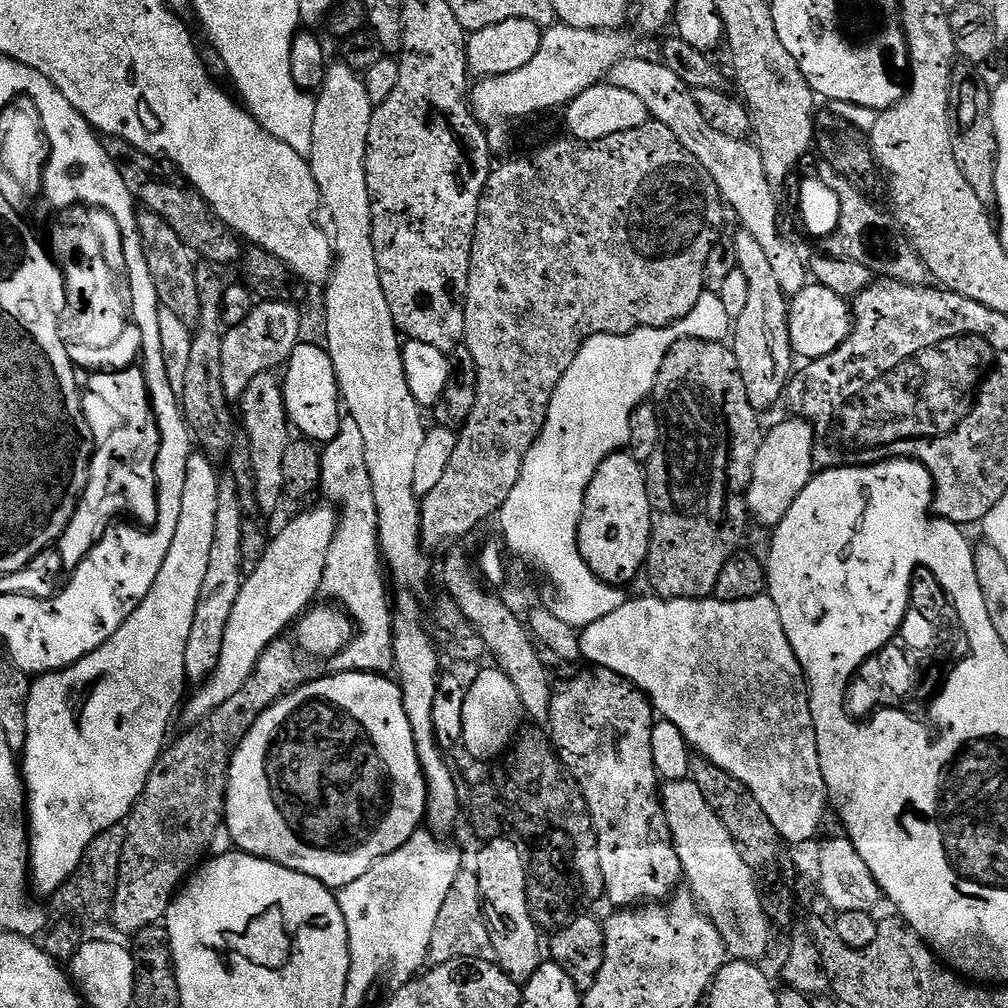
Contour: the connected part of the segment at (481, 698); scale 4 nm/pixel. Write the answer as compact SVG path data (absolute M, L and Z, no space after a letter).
M491 666L480 672L467 685L462 706L462 748L465 748L476 760L492 760L503 757L509 751L514 737L521 731L520 719L526 713L518 698L518 690L514 690L514 682L499 667Z

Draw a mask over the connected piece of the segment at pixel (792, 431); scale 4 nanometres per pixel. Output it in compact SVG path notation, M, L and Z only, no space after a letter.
M791 418L776 424L763 433L760 449L754 458L752 481L748 487L748 510L753 521L756 520L767 530L775 529L782 522L786 510L794 506L798 494L806 490L806 486L814 475L812 463L812 425L807 420Z

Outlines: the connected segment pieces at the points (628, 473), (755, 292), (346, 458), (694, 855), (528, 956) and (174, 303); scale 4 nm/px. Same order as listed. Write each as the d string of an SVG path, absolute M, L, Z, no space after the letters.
M621 450L610 454L602 462L602 466L598 466L590 486L584 492L584 509L580 515L576 537L586 566L590 566L590 570L598 579L613 586L628 586L639 572L641 575L648 562L648 547L652 541L652 511L645 465L634 459L631 452Z
M737 231L734 251L736 267L746 276L746 286L749 287L746 306L742 314L734 317L734 331L731 333L730 347L736 356L738 370L742 374L742 382L746 386L748 401L753 408L763 410L781 403L785 395L790 377L793 375L792 360L794 353L790 334L788 333L789 297L778 286L778 278L774 275L774 268L770 266L770 258L766 258L766 250L762 250L759 242L749 232Z
M344 418L340 421L340 429L338 434L332 439L329 444L323 445L320 453L322 458L322 474L320 475L319 491L324 492L325 501L331 502L338 509L338 523L336 533L334 534L334 542L330 542L330 554L326 554L325 570L322 574L320 586L325 596L329 601L335 602L339 607L343 608L349 616L352 617L352 622L355 628L355 635L350 643L344 647L334 658L334 666L336 672L374 672L377 674L388 674L393 671L394 661L392 658L392 622L394 619L394 608L390 603L390 594L384 590L384 580L380 577L380 568L382 572L382 557L380 555L380 539L378 538L378 510L374 502L374 486L370 486L370 470L366 470L366 446L362 442L362 430L358 430L358 422L354 422L350 418Z
M691 779L667 781L662 788L662 803L672 835L672 845L680 859L683 879L686 884L688 880L687 887L699 904L701 913L709 916L722 934L731 959L760 962L768 952L768 943L772 940L774 928L768 919L765 897L760 897L760 888L756 885L757 873L750 866L746 866L746 862L742 862L742 854L738 854L738 846L734 838L730 838L730 830L722 826L722 818L714 814L710 802L706 802L706 794L702 794L702 790L698 790L698 786Z
M508 838L489 840L476 856L474 871L478 878L480 899L484 901L484 919L488 922L490 942L494 946L495 963L518 985L527 984L540 969L540 935L542 929L528 905L529 865L525 853Z
M147 210L141 211L136 218L136 229L142 242L148 277L154 282L159 307L170 310L189 326L195 325L200 318L200 307L198 286L194 283L197 265L194 254L184 245L182 238L178 238L178 234L170 230L170 222L166 222L158 214Z

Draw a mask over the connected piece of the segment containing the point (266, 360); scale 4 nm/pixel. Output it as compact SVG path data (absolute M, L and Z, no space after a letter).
M266 300L257 303L252 309L250 318L246 318L246 322L229 328L223 333L222 390L229 402L243 401L246 386L250 386L250 382L254 382L254 378L258 374L279 369L279 364L280 367L287 365L296 345L302 340L302 336L300 336L300 312L295 308L296 306L295 303L287 300Z

